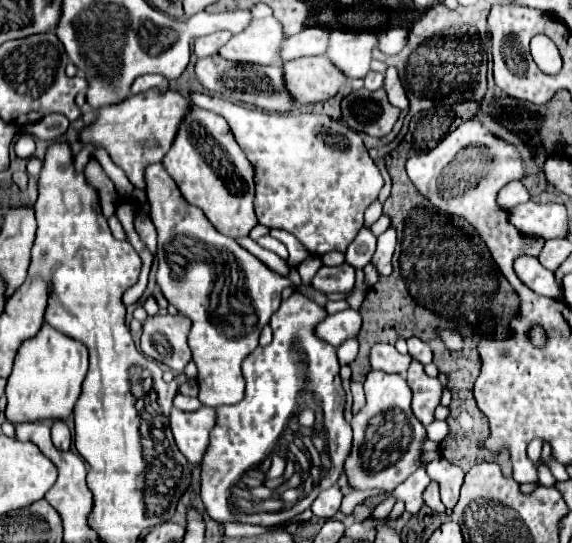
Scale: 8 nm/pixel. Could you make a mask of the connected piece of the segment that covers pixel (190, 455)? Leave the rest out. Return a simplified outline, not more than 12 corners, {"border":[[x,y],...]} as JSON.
{"border":[[215,407],[171,409],[171,431],[189,463],[201,463]]}

